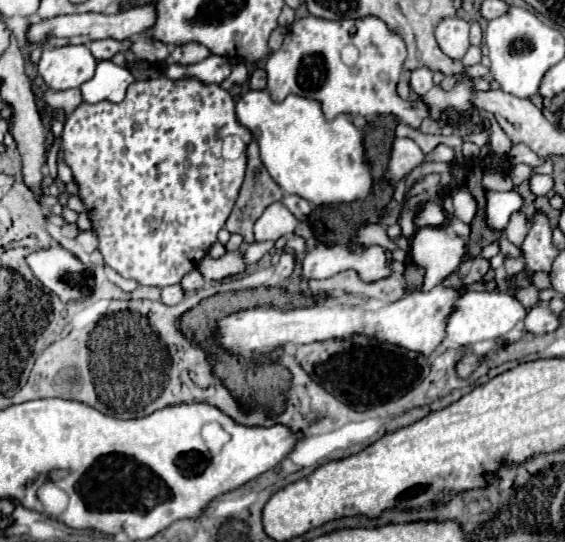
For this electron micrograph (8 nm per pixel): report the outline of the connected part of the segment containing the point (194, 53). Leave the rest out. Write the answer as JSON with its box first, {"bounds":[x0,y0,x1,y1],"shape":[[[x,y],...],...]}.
{"bounds":[170,44,210,64],"shape":[[[180,44],[180,46],[172,48],[170,56],[178,64],[196,64],[196,62],[202,62],[204,58],[208,58],[210,52],[202,44]]]}

